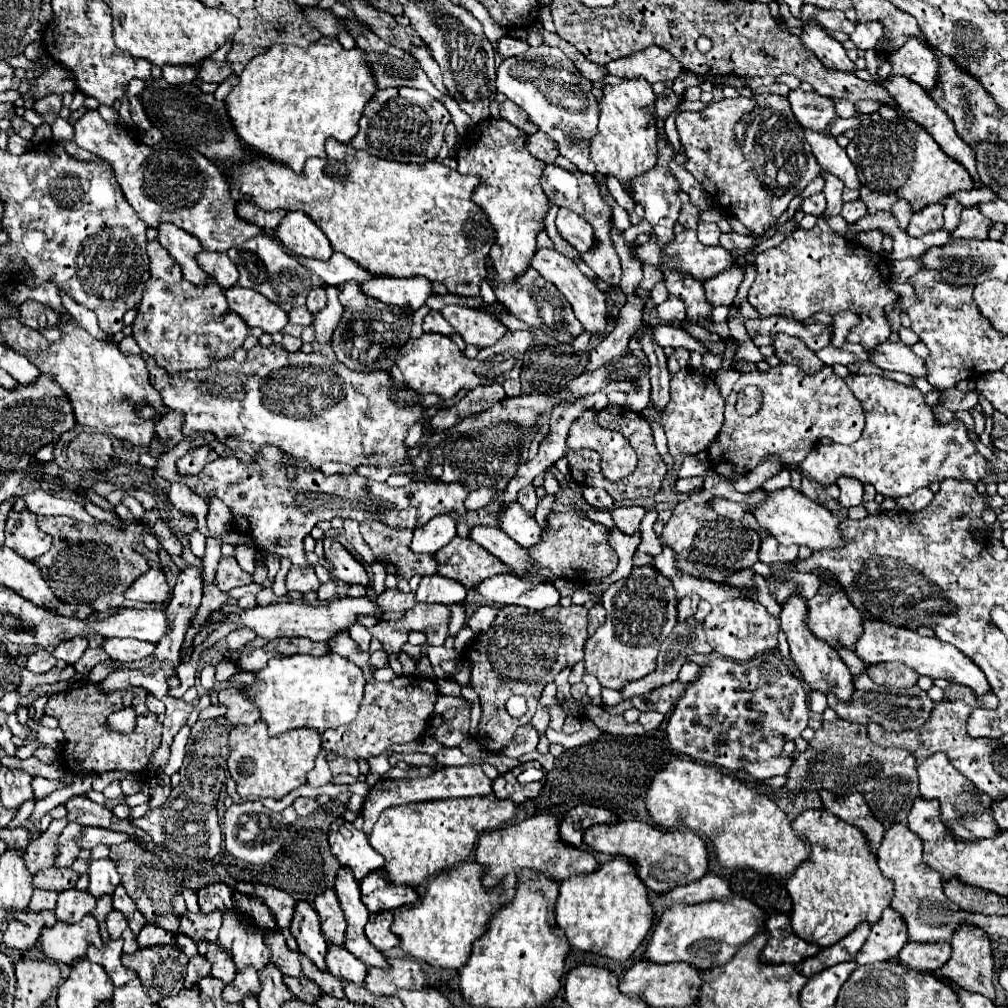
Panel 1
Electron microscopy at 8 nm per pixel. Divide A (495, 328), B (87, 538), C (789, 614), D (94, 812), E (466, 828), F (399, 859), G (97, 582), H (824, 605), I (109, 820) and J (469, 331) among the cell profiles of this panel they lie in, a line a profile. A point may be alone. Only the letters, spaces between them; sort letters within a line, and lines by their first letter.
A J
B G
C
D I
E F
H

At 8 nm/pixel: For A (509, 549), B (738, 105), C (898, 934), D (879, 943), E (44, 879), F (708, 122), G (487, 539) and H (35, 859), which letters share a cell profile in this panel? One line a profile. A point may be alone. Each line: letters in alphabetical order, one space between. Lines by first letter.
A G
B F
C D
E
H

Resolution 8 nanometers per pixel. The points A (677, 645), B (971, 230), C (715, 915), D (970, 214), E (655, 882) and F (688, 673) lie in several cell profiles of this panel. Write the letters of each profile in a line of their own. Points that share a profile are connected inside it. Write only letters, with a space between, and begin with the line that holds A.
A
B D
C
E
F

